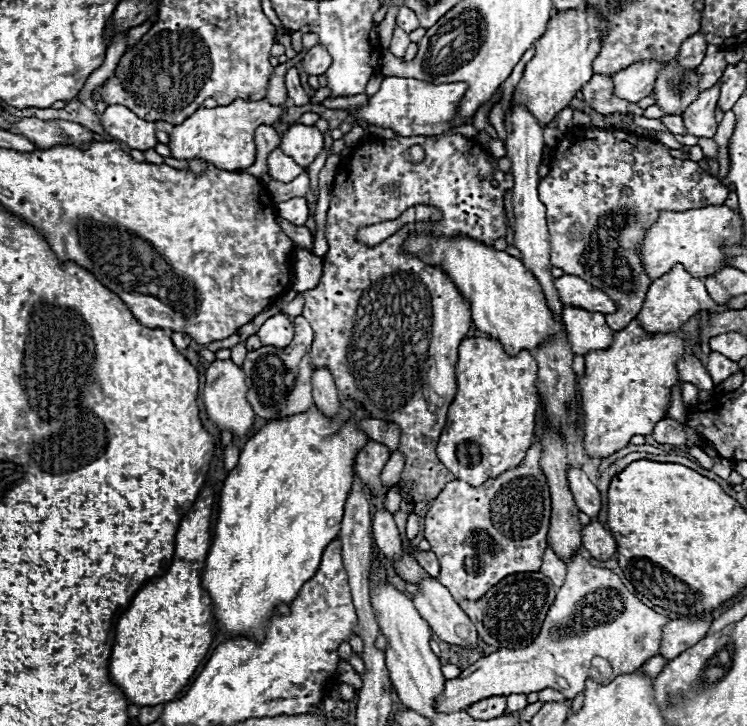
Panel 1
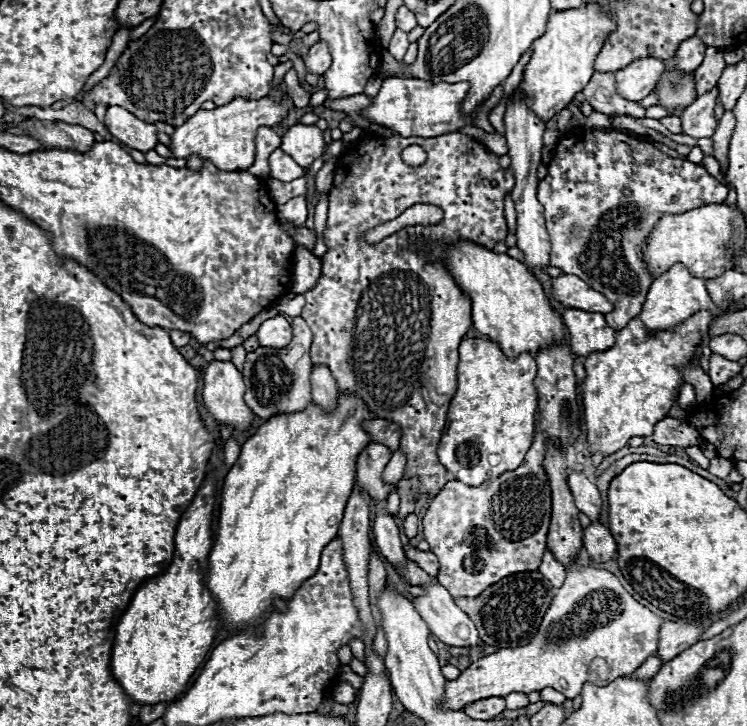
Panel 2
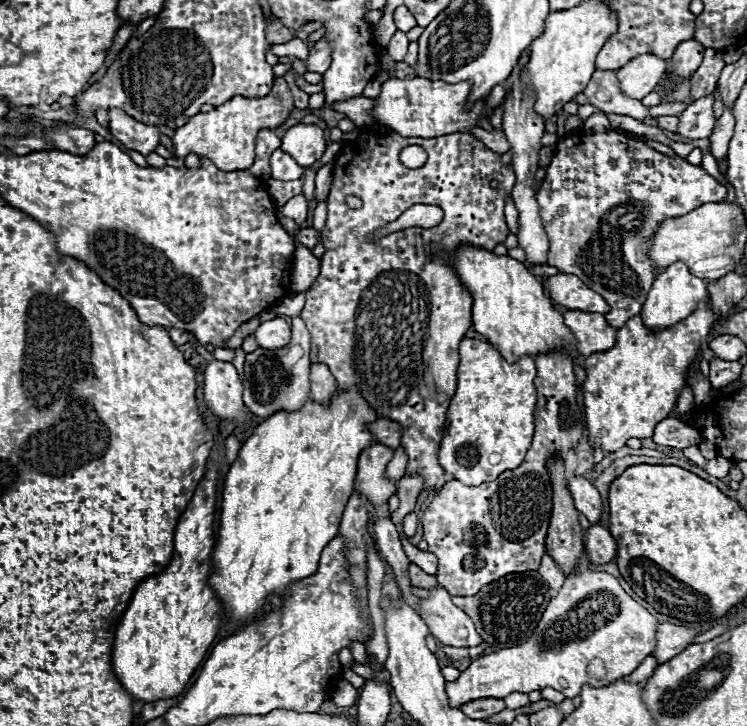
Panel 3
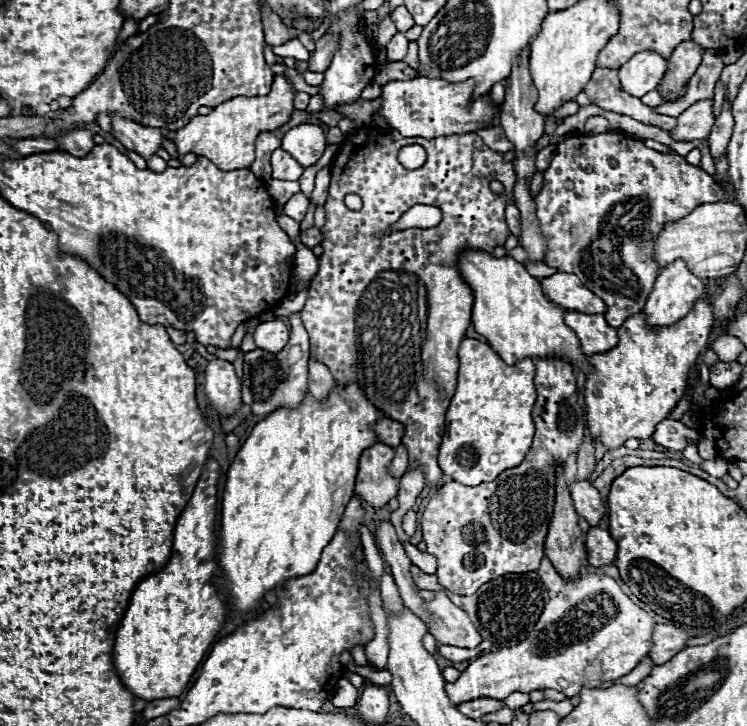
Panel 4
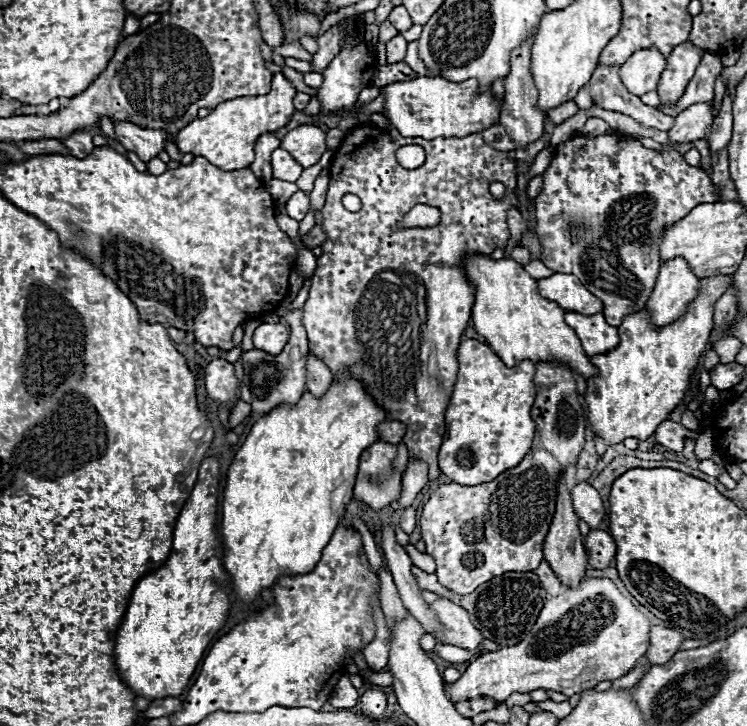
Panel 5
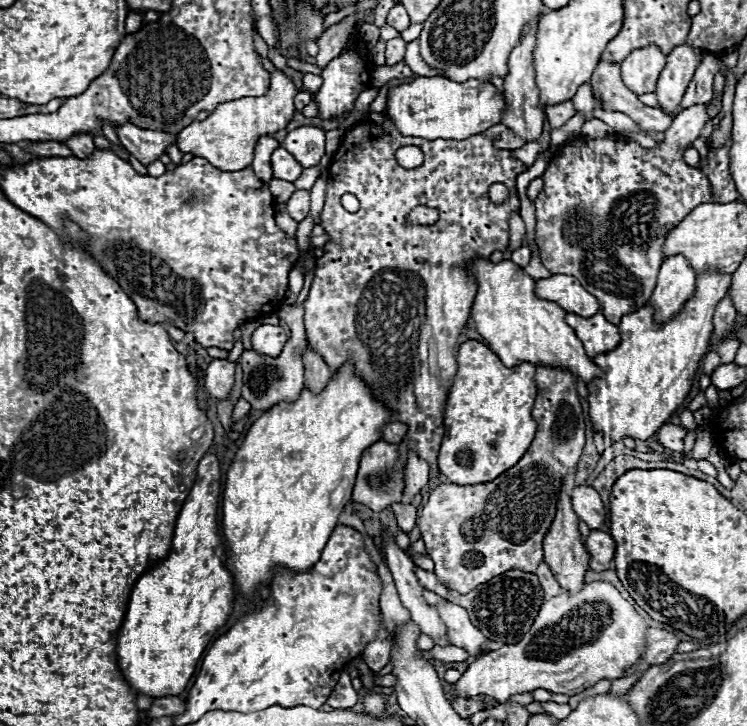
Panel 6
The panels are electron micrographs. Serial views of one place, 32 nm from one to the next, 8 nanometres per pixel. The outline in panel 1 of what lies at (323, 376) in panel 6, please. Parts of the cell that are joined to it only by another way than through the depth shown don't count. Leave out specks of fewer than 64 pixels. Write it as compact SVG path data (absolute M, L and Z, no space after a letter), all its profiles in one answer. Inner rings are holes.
M316 368L312 372L312 396L314 404L326 414L326 416L336 416L340 408L338 400L338 390L334 384L334 378L328 368Z

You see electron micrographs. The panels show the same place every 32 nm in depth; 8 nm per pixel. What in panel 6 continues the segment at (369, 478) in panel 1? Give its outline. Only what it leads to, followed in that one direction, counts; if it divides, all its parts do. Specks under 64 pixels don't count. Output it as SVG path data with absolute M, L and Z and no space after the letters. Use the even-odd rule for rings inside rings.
M382 440L372 444L370 448L366 448L362 454L362 460L360 460L352 502L364 504L366 508L370 508L374 512L382 512L384 508L402 500L402 496L404 496L404 464L398 460L398 456L400 456L398 446L382 442Z

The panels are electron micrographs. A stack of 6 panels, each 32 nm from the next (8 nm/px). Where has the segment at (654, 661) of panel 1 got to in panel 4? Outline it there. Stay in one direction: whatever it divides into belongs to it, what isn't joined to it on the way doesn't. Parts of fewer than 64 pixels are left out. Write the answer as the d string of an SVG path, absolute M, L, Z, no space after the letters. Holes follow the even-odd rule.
M644 658L630 674L626 674L626 676L622 676L622 678L618 678L614 684L622 684L622 686L636 686L636 684L640 684L640 680L644 680L644 676L648 676L648 672L652 670L652 660L648 660L648 658Z

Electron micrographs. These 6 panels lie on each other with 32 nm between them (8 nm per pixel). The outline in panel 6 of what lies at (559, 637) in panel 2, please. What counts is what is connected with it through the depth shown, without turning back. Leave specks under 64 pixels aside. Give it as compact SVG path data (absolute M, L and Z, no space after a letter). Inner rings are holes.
M586 582L578 594L560 594L550 600L544 600L540 612L532 624L532 628L524 634L524 638L516 644L506 644L500 650L482 654L476 662L468 666L462 678L456 682L454 698L470 698L470 696L490 696L498 702L506 702L514 694L532 692L538 688L550 690L554 694L574 696L584 688L594 686L598 680L620 678L626 668L640 660L640 652L644 652L644 632L648 630L642 616L620 596L620 592L610 582Z

